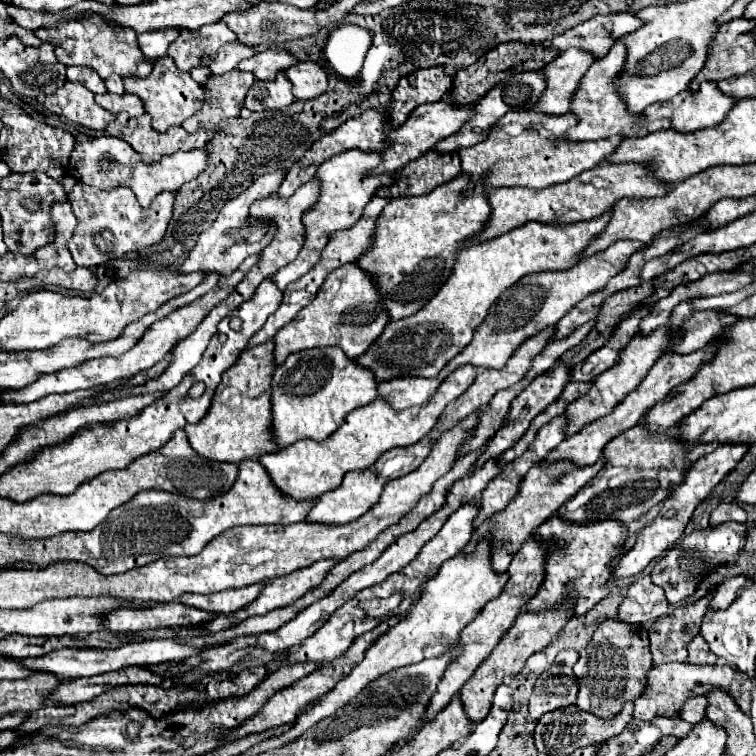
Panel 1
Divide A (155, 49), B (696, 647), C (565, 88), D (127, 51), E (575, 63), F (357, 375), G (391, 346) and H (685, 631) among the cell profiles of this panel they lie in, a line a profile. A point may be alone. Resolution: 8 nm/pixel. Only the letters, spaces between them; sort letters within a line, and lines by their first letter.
A
B
C E
D
F
G
H

